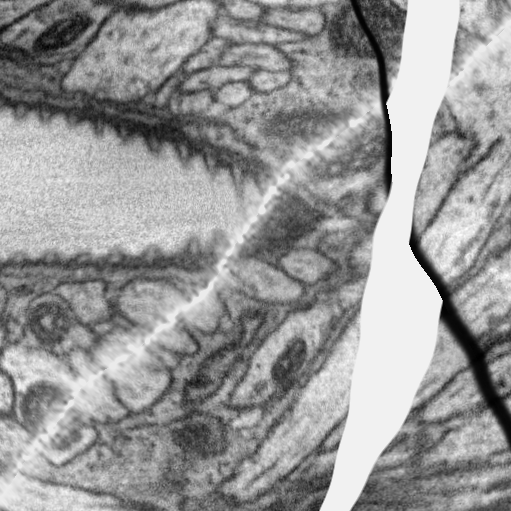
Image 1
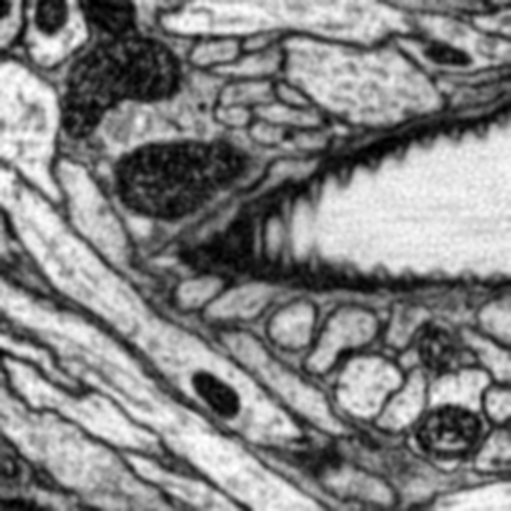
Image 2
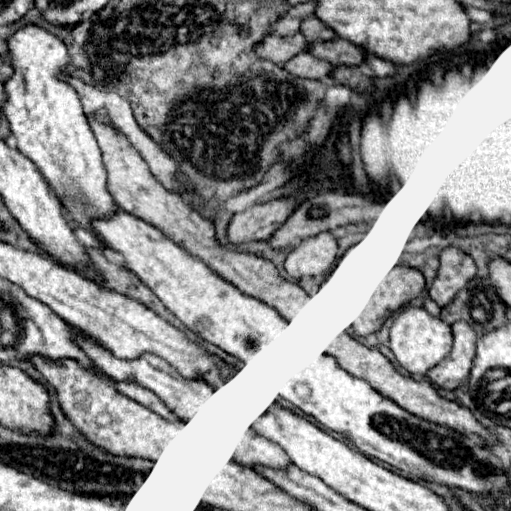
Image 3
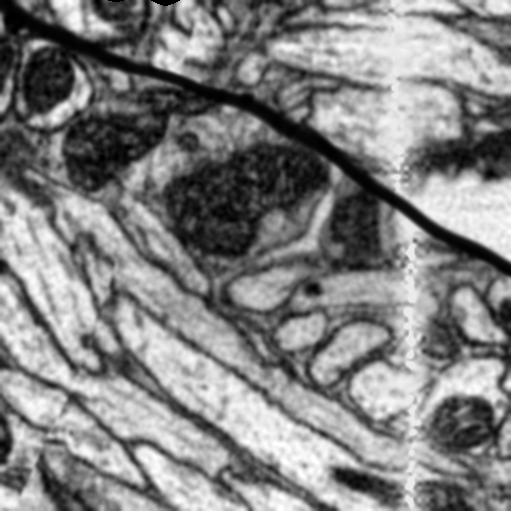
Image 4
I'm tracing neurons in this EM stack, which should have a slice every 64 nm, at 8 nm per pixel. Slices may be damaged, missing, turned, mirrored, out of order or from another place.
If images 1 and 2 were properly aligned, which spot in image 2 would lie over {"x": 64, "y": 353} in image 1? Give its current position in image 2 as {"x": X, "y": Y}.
{"x": 429, "y": 375}

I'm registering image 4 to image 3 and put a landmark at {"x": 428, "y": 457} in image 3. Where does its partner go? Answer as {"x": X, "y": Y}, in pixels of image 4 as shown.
{"x": 384, "y": 504}

